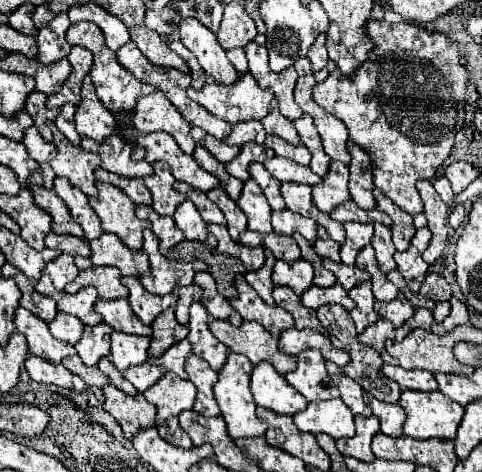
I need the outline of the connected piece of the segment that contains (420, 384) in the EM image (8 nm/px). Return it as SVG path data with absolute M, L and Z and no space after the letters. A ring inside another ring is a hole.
M384 364L382 366L382 372L396 380L400 384L400 388L408 388L408 390L436 390L438 384L434 380L434 374L428 372L428 370L404 370L400 366L392 366L392 364Z

